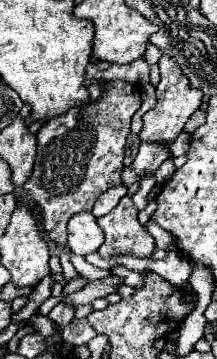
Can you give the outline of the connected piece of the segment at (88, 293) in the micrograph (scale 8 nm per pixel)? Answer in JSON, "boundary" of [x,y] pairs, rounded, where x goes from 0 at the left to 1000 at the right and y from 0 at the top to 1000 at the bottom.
{"boundary":[[[488,769],[488,774],[452,780],[452,786],[424,786],[424,791],[406,791],[406,797],[387,797],[369,813],[341,813],[341,819],[295,825],[295,836],[286,836],[286,841],[295,841],[295,847],[332,847],[332,852],[415,847],[424,836],[470,830],[470,825],[488,825],[488,819],[525,813],[525,808],[535,808],[535,797],[544,797],[553,786],[562,786],[562,780],[553,780],[553,774],[535,774],[535,769]]]}

